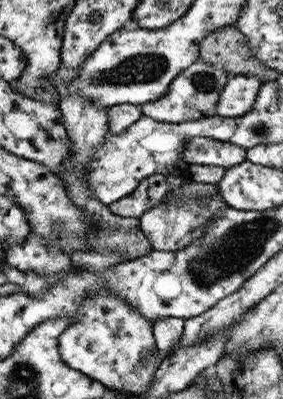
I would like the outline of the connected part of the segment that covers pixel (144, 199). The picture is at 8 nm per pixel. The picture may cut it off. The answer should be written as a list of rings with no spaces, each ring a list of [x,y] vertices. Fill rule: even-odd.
[[[156,174],[153,178],[144,179],[138,190],[126,198],[110,204],[109,208],[118,216],[140,220],[158,203],[162,203],[168,192],[184,181],[186,181],[186,177],[178,178],[172,174]]]

